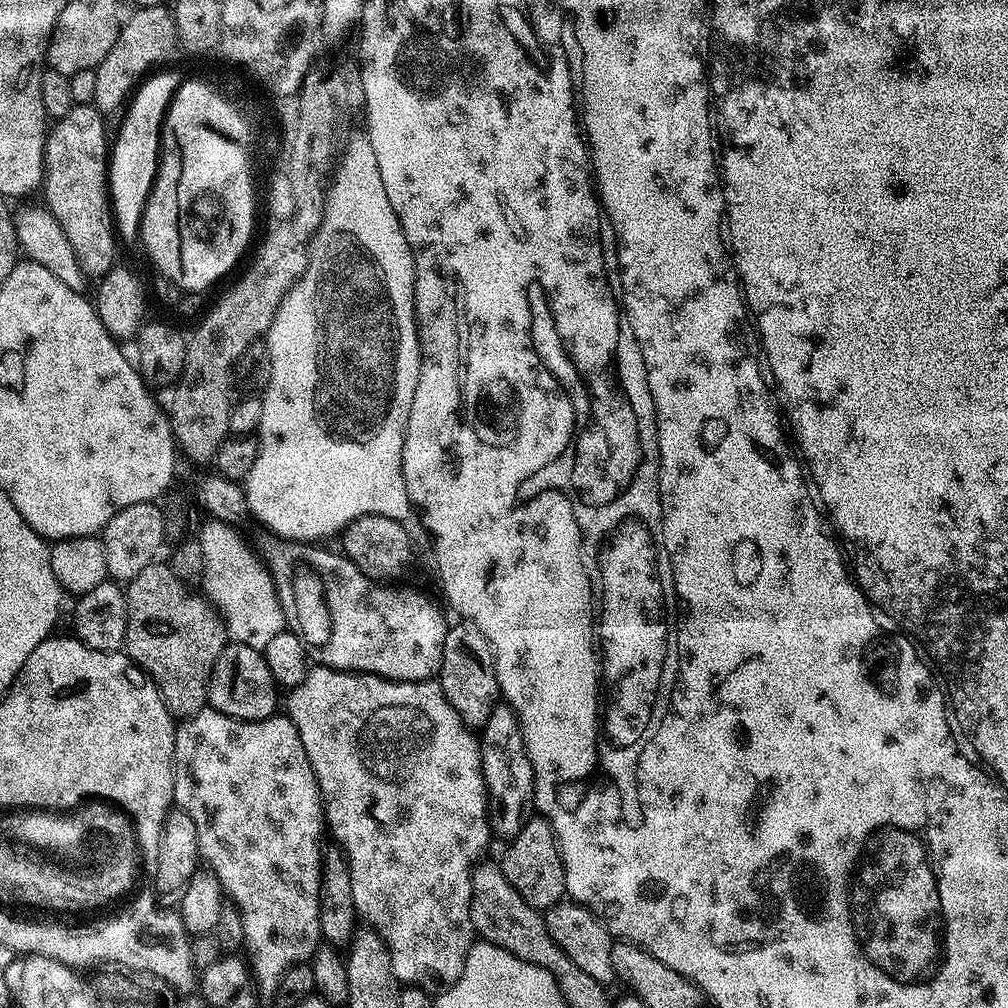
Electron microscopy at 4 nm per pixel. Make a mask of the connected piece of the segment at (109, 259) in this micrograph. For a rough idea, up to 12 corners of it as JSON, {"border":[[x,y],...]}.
{"border":[[77,104],[44,142],[43,203],[88,278],[117,263],[110,136]]}

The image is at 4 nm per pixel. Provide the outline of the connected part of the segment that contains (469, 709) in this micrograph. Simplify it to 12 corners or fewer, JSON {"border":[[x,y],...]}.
{"border":[[478,626],[449,627],[438,683],[464,725],[483,729],[502,697]]}

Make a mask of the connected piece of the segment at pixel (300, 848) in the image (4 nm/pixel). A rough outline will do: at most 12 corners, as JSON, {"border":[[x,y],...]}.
{"border":[[287,715],[176,724],[174,804],[261,997],[321,947],[324,802]]}

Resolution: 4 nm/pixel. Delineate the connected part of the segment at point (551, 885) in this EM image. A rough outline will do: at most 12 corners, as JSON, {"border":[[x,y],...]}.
{"border":[[533,815],[498,860],[530,907],[565,899],[548,820]]}

